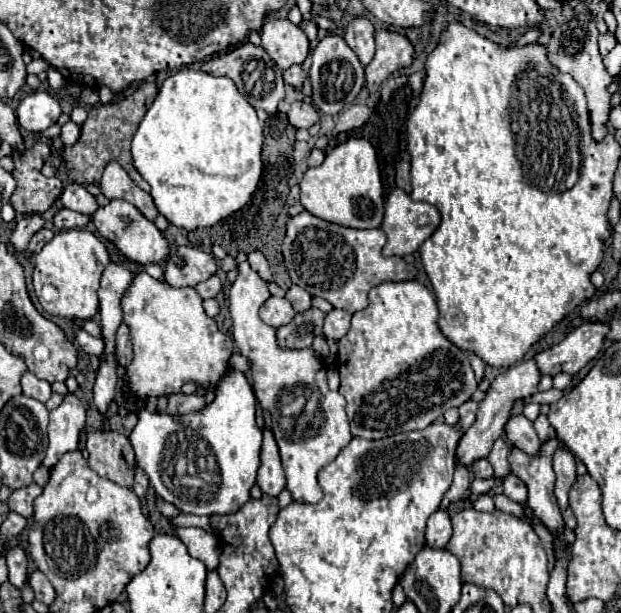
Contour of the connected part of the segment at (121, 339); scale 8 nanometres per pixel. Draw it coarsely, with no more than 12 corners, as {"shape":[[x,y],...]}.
{"shape":[[128,326],[116,332],[116,358],[120,366],[132,362]]}

